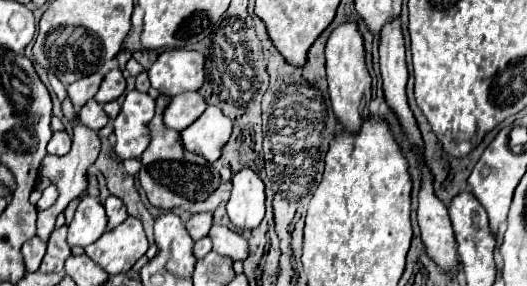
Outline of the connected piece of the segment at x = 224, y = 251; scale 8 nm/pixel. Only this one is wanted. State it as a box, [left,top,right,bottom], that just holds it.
[209,225,247,259]

